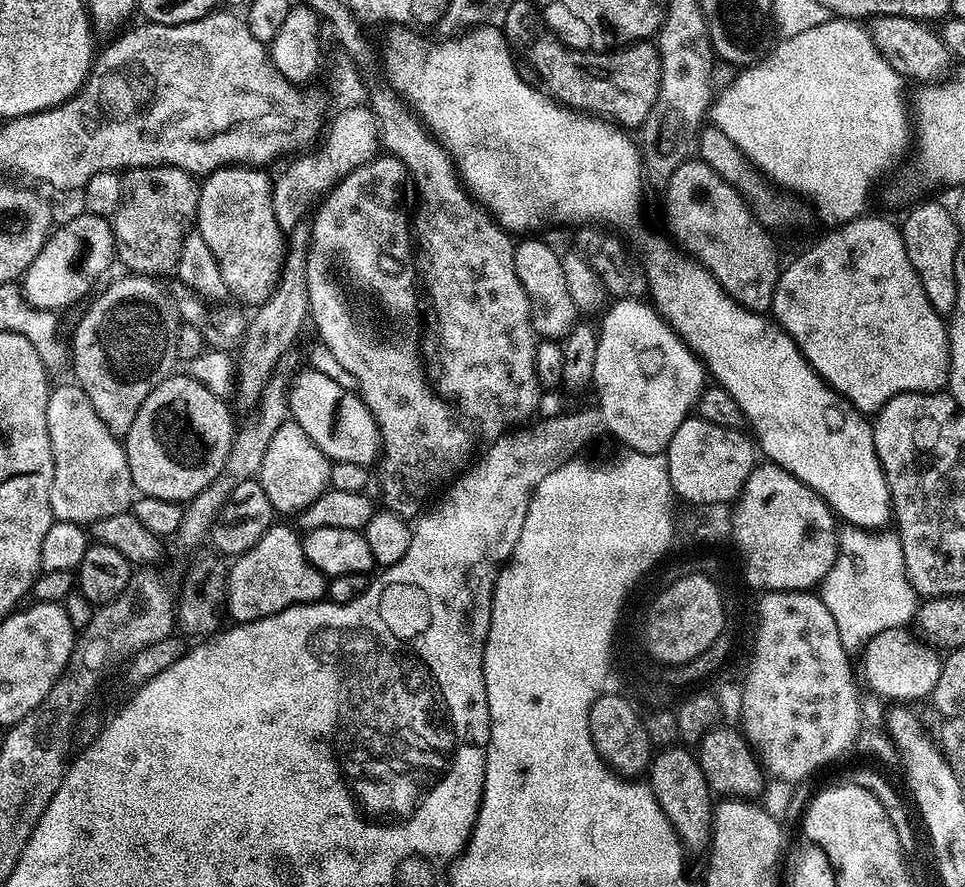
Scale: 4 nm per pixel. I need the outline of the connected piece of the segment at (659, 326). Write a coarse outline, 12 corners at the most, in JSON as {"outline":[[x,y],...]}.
{"outline":[[643,299],[598,324],[594,393],[625,449],[667,453],[706,369]]}

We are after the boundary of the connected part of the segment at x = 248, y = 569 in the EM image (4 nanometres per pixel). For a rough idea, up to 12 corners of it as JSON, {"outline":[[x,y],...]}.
{"outline":[[280,522],[226,572],[226,612],[261,620],[325,599],[328,580]]}

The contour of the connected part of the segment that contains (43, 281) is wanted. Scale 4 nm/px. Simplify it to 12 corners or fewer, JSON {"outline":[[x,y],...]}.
{"outline":[[81,211],[22,277],[34,307],[76,304],[116,256],[105,217]]}

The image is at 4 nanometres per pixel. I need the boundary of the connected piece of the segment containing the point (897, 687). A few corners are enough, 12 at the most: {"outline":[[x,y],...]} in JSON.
{"outline":[[907,627],[864,645],[864,680],[892,702],[931,697],[942,656]]}

